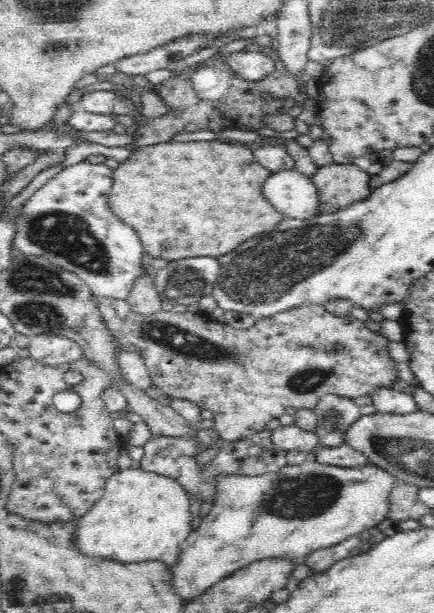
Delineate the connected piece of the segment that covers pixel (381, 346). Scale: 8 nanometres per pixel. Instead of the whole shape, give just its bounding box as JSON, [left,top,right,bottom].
[93,297,398,442]

